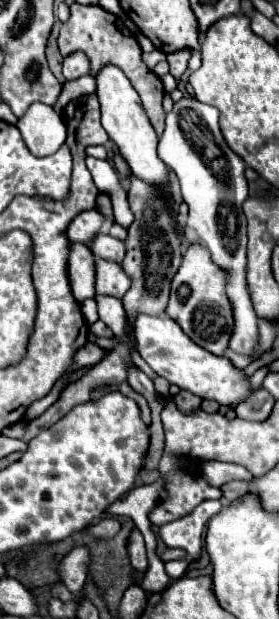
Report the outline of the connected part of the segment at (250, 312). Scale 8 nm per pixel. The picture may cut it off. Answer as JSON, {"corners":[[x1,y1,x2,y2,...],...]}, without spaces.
{"corners":[[182,98,174,102,172,110,166,114,166,128,158,138,158,158,168,168,172,168,180,180,184,202,190,208,186,226,198,234,198,240,210,250,212,262,216,262,218,268,224,270,226,274,226,296,228,300,232,300,232,314,234,314,230,350,238,354,250,354,258,342,258,316,252,308,246,288,246,216,242,212,242,202,248,198,248,182,244,178,246,164,224,142,224,136,218,128,218,110,194,98]]}

